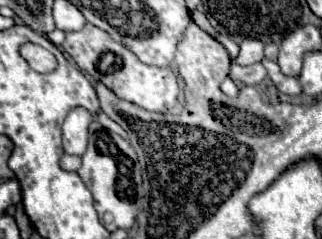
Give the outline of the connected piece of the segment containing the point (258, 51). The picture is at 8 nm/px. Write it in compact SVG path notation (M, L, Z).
M246 39L246 41L240 43L240 53L232 61L242 65L242 67L246 67L246 65L262 61L262 57L264 57L264 43L262 41L254 41L254 39Z

